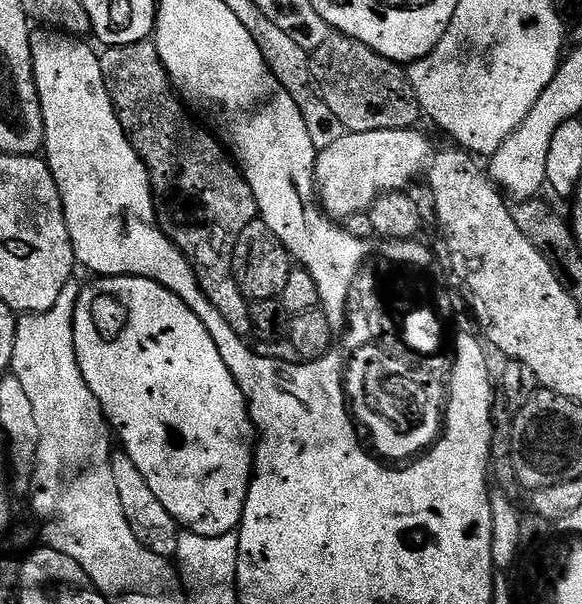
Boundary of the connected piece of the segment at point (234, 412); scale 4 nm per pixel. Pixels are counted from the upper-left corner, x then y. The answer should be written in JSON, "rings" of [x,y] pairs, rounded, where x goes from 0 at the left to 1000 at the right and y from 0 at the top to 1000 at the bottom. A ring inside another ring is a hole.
{"rings":[[[170,459],[158,472],[144,470],[136,482],[136,493],[129,503],[129,579],[132,581],[132,601],[139,608],[139,621],[146,634],[153,634],[153,647],[174,667],[177,685],[191,705],[192,719],[199,725],[211,728],[210,748],[220,750],[229,760],[229,768],[242,786],[249,786],[249,800],[256,800],[256,808],[263,811],[263,820],[270,820],[270,828],[277,831],[277,839],[297,853],[297,859],[306,863],[320,881],[338,886],[387,886],[409,877],[418,848],[421,846],[421,826],[428,820],[431,805],[431,783],[438,778],[438,740],[442,735],[442,719],[438,702],[431,699],[431,689],[424,679],[424,662],[407,641],[393,608],[387,608],[387,599],[373,583],[373,568],[366,568],[366,555],[352,548],[352,535],[332,522],[332,515],[297,482],[277,475],[277,469],[259,465],[254,459]]]}

